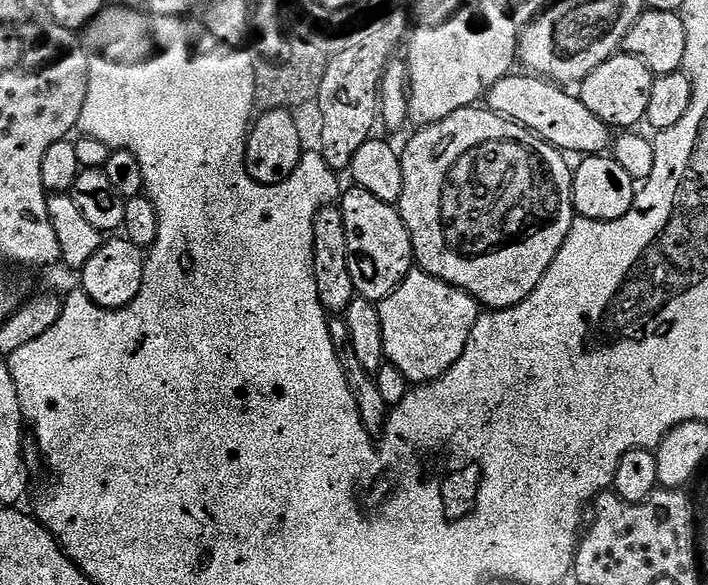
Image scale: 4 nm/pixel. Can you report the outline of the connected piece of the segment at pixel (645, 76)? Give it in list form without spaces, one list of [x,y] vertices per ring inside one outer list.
[[[617,54],[584,79],[584,83],[579,85],[578,95],[586,110],[598,114],[604,124],[616,130],[632,130],[648,115],[653,79],[653,72],[638,57]]]

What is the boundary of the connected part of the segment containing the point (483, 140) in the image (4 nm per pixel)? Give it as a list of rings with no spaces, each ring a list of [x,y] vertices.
[[[476,111],[460,118],[465,120],[457,119],[457,124],[441,140],[432,144],[433,129],[424,126],[402,148],[404,185],[398,211],[412,239],[412,255],[419,271],[461,288],[485,309],[513,308],[542,282],[570,234],[574,219],[574,172],[559,148],[490,111]]]

